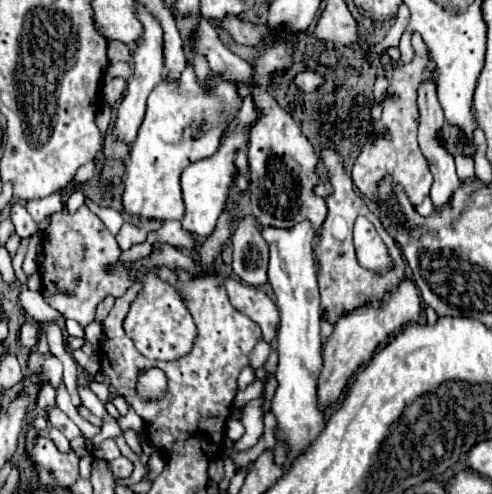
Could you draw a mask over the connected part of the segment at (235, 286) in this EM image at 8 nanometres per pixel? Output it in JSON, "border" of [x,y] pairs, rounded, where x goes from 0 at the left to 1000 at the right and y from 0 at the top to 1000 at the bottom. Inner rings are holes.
{"border":[[[461,561],[457,577],[461,577],[461,593],[465,593],[474,621],[482,630],[490,630],[494,638],[510,642],[530,662],[535,690],[551,694],[559,686],[563,662],[567,662],[567,630],[563,630],[559,613],[551,609],[551,601],[535,585],[506,581],[470,561]]]}

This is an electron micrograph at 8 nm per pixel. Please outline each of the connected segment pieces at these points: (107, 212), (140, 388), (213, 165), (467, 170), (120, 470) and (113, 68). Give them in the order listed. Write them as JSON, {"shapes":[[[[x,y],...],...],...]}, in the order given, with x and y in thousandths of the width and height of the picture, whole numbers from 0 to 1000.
{"shapes":[[[[177,403],[173,415],[177,415],[177,419],[213,451],[213,460],[217,460],[230,476],[242,472],[246,455],[250,455],[250,439],[246,439],[246,431],[242,431],[238,423],[205,423],[201,411],[189,411],[185,403]]],[[[303,743],[283,751],[276,779],[278,800],[291,812],[315,812],[339,800],[339,759],[323,743]]],[[[502,196],[494,200],[490,225],[486,225],[486,269],[478,269],[470,285],[453,285],[453,294],[433,318],[396,326],[372,346],[368,383],[372,383],[372,407],[376,407],[376,439],[368,451],[372,451],[372,464],[384,468],[388,476],[417,484],[437,464],[437,451],[445,443],[445,431],[457,419],[457,403],[474,366],[474,342],[478,342],[474,314],[478,314],[478,302],[502,302],[502,253],[510,253],[510,245],[518,245],[518,217],[510,213],[510,196]]],[[[929,318],[925,330],[929,330],[929,354],[937,366],[961,362],[965,350],[961,350],[961,322],[957,318]]],[[[246,921],[230,933],[230,957],[242,962],[242,966],[262,966],[270,957],[270,937],[258,925]]],[[[226,128],[217,138],[217,148],[228,156],[246,156],[252,162],[260,162],[268,150],[270,142],[258,128]]]]}

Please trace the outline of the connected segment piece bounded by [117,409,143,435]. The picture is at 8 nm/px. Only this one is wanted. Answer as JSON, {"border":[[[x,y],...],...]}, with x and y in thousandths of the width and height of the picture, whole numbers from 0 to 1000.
{"border":[[[262,828],[262,836],[258,836],[254,844],[238,848],[238,856],[242,856],[242,864],[246,864],[250,872],[270,868],[278,881],[283,881],[283,877],[287,877],[287,868],[291,868],[291,852],[287,852],[287,844],[283,844],[270,828]]]}

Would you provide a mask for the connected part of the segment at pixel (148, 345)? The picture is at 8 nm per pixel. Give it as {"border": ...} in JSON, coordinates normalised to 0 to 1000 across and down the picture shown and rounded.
{"border":[[[311,545],[283,557],[278,569],[291,573],[291,585],[266,613],[250,658],[254,674],[270,686],[278,711],[303,727],[327,727],[327,731],[348,731],[356,723],[380,719],[396,686],[396,654],[384,626],[372,617],[368,601],[356,593],[356,585],[348,585],[348,577],[315,561]]]}

